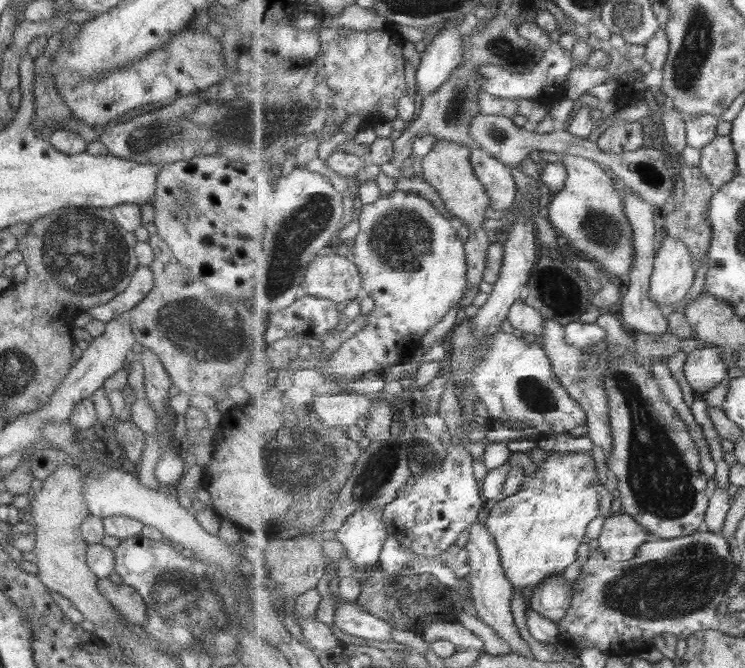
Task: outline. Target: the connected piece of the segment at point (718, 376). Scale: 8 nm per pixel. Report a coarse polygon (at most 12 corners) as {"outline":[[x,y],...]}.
{"outline":[[713,345],[687,356],[684,376],[694,393],[729,380],[729,368]]}

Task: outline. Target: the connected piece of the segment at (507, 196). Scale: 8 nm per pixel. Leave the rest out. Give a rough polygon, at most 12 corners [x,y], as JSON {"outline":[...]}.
{"outline":[[479,147],[471,159],[493,210],[518,194],[510,167]]}

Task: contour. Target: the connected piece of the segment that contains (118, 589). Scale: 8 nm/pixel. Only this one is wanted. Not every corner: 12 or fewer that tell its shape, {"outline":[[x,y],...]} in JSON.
{"outline":[[108,578],[98,591],[131,624],[145,622],[145,605],[137,591]]}

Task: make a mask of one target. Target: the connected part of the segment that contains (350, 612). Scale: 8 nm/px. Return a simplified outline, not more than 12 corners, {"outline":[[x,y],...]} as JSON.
{"outline":[[339,596],[333,623],[339,633],[393,642],[394,628],[357,600]]}

